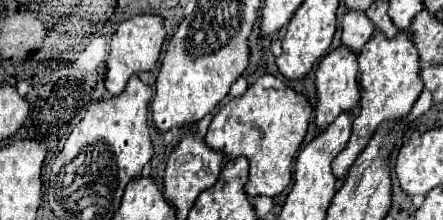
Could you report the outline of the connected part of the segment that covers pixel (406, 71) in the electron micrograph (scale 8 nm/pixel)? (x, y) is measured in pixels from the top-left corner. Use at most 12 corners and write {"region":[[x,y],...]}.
{"region":[[406,30],[376,32],[358,54],[360,112],[334,160],[344,178],[376,128],[420,96],[420,56]]}

